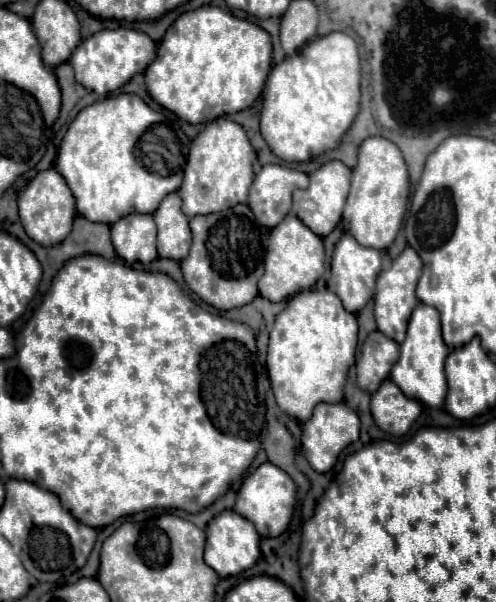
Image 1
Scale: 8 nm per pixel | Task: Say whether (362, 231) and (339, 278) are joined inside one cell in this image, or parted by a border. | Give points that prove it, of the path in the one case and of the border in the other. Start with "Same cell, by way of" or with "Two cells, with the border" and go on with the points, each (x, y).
Two cells, with the border (345, 232), (351, 234), (357, 240), (357, 243), (360, 244), (360, 246), (365, 246), (366, 248), (375, 248), (376, 250), (379, 250), (383, 253)

